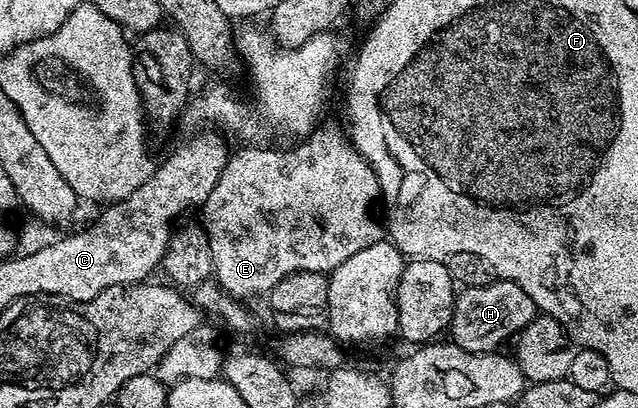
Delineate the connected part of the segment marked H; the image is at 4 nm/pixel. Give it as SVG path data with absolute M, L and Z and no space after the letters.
M495 280L489 286L468 286L461 289L456 296L452 309L450 327L451 341L458 346L471 348L476 354L496 352L504 341L515 339L521 330L526 328L538 316L534 300L518 288L518 284L507 280Z

